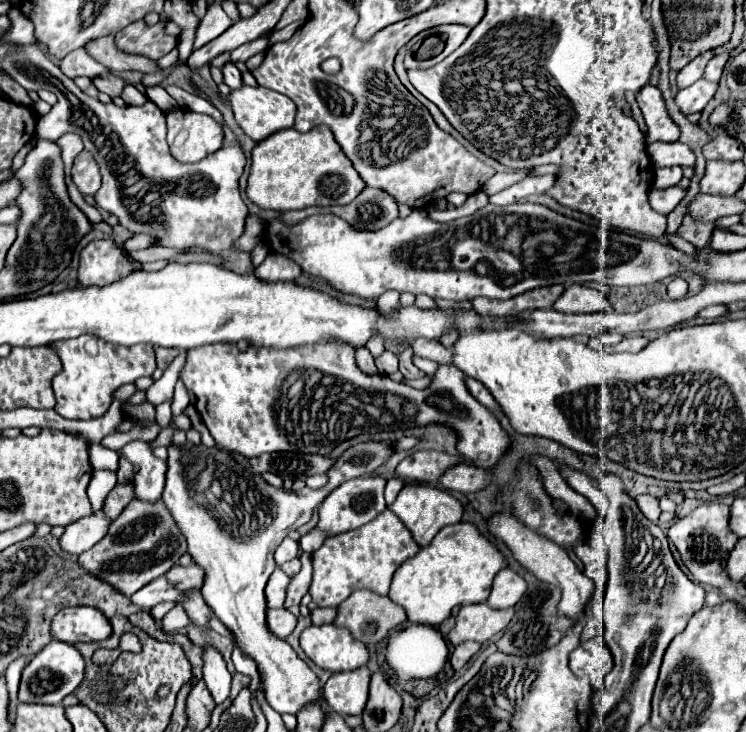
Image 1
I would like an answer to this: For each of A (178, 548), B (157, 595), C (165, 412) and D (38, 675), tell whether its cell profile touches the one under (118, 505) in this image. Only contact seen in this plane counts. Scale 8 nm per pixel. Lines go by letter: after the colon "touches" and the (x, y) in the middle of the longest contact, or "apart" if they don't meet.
A: touches (128, 505)
B: apart
C: apart
D: apart

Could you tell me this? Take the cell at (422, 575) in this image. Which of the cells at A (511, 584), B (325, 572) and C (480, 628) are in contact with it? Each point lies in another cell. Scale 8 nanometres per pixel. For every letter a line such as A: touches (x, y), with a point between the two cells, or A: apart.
A: touches (492, 582)
B: touches (399, 566)
C: touches (473, 603)

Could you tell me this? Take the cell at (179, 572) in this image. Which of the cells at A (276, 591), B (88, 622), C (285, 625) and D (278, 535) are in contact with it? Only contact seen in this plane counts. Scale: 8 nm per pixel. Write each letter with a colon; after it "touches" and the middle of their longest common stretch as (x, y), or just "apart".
A: apart
B: apart
C: apart
D: touches (203, 571)

